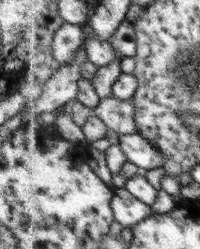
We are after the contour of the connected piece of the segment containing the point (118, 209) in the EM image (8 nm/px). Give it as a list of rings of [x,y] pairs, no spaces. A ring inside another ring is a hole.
[[[115,188],[114,193],[112,207],[114,208],[116,221],[123,227],[132,229],[136,224],[153,214],[151,205],[141,202],[127,189]]]

